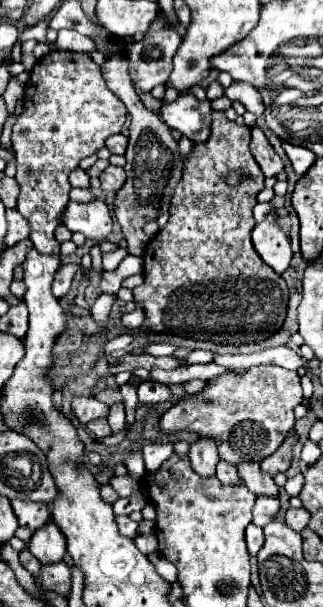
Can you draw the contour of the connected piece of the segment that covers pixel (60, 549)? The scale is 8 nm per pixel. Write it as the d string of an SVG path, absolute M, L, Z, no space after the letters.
M46 523L38 531L32 533L28 541L28 551L44 565L62 561L66 555L66 539L64 533L54 523Z

